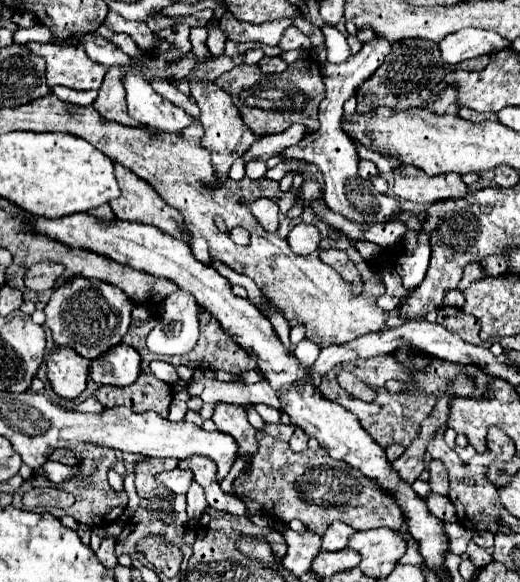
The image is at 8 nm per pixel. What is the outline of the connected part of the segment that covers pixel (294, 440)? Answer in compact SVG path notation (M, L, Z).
M297 428L295 432L293 432L293 436L291 436L291 440L289 440L289 446L291 446L291 450L293 452L301 452L301 450L305 450L307 448L307 434L301 430L301 428Z

